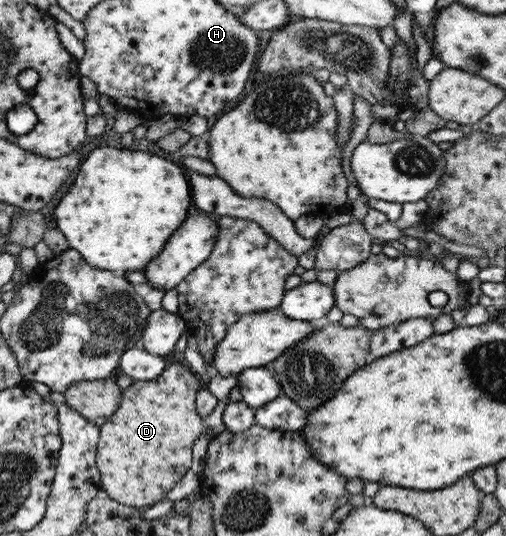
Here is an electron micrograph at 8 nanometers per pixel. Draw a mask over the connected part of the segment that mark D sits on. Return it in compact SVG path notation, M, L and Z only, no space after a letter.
M167 363L157 378L132 381L122 390L117 410L98 427L95 466L103 495L134 509L145 509L164 499L175 482L189 470L191 446L203 432L203 417L197 414L195 406L195 396L201 387L199 378L191 370L177 363Z

